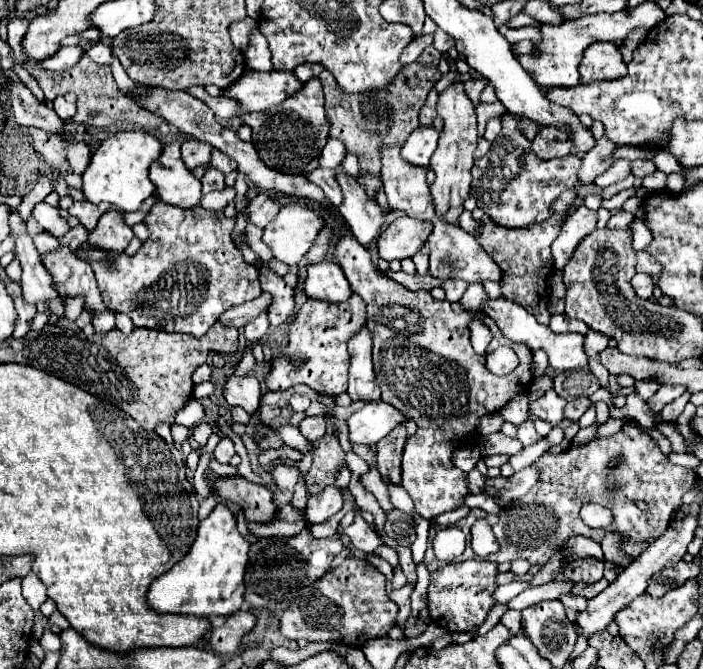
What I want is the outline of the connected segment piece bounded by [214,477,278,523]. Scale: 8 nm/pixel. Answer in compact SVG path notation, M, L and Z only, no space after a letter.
M242 477L220 479L214 483L214 489L224 501L240 503L246 521L266 523L266 519L274 519L274 511L278 511L278 507L274 505L272 491L268 487L250 483Z

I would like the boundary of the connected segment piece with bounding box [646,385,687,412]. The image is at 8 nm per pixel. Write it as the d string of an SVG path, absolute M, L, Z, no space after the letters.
M662 385L662 387L660 387L660 389L652 397L646 400L646 402L652 411L660 412L665 405L681 396L686 391L686 387L682 385L676 385L674 387Z

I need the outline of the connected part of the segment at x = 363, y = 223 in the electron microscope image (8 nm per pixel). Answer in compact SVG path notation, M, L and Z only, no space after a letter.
M342 167L336 169L336 179L344 193L344 203L338 207L338 211L346 219L354 237L364 247L370 247L386 223L386 213L376 199L366 199L366 191L362 191L358 181L346 175Z

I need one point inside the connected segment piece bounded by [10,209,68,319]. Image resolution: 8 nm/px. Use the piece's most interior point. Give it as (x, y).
(37, 284)

